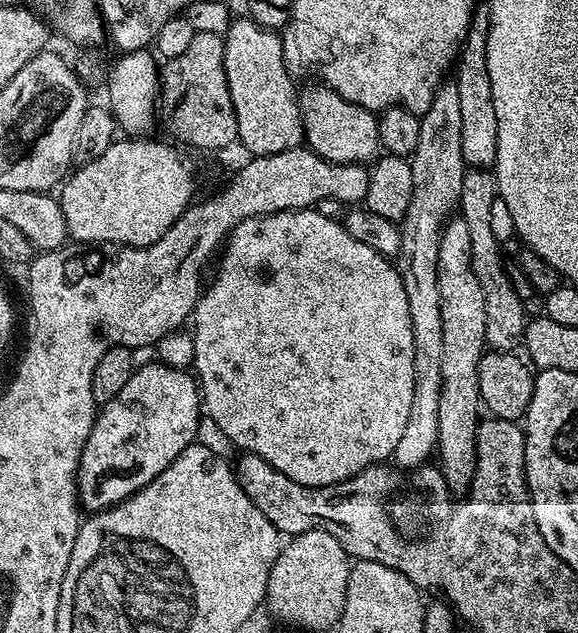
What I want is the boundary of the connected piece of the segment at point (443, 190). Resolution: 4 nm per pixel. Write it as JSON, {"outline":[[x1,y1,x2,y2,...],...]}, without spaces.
{"outline":[[445,81,441,83,440,88,436,90,432,96,430,105,420,115,420,128,418,129,418,149,410,156,412,164,412,172,414,173,414,193,410,193,410,207,406,209,404,218,399,220,400,229,400,251,394,257,396,270,400,272,402,277,402,285,406,289,406,305,410,305,410,321,412,322,412,356,414,357,414,397,412,398,412,408,410,409,410,417,406,421,406,425,399,428,398,438,396,441,396,450,394,452,395,466,401,469,415,469,425,466,429,462,428,459,433,458,436,451,436,442,438,441,438,397,442,389,442,301,438,301,438,245,442,237,442,229,446,220,459,208,460,198,462,197,462,177,466,170,466,164,462,157,462,109,458,105,458,89,455,82]]}

